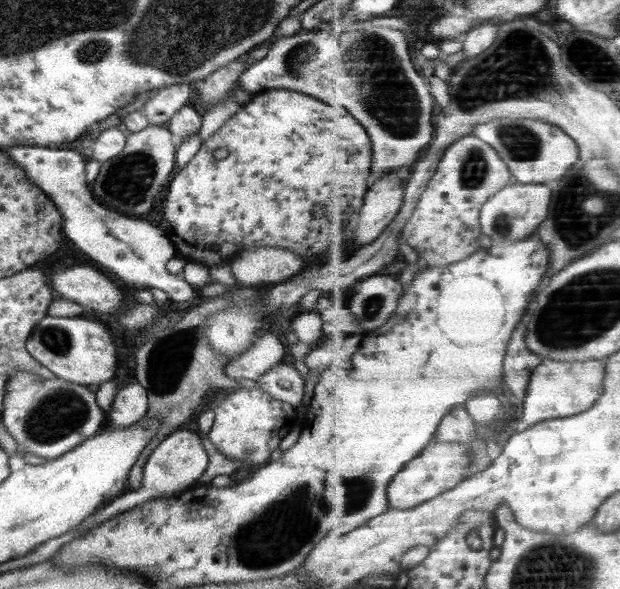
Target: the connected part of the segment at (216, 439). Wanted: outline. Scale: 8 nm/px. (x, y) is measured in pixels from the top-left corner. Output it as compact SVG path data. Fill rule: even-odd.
M259 388L234 391L226 399L219 400L213 406L213 412L215 421L205 438L231 460L242 460L257 466L270 460L271 452L279 448L283 438L302 418L295 408Z

